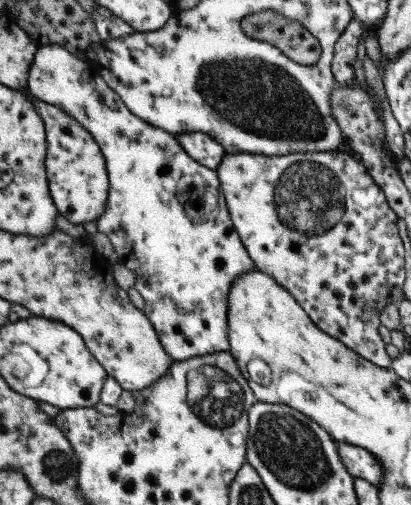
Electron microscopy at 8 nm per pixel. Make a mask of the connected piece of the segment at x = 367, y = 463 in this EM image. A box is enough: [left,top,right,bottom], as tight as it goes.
[337,443,381,487]

